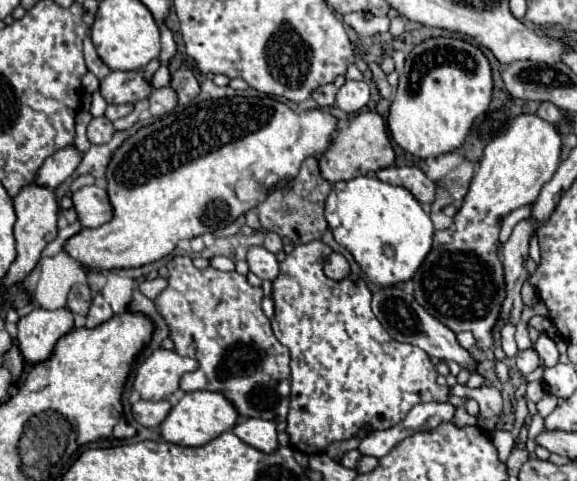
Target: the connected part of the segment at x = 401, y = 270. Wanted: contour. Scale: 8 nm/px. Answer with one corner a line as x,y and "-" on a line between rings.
370,175
338,181
326,199
324,215
334,239
352,253
368,279
380,287
412,279
432,247
430,215
424,213
414,195

